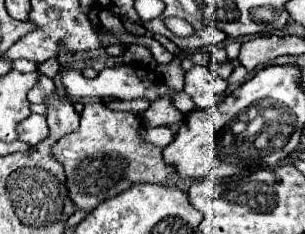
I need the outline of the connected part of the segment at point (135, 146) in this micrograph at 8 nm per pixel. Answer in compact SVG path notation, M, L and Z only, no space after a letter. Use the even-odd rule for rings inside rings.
M103 102L85 104L79 128L53 146L53 156L65 166L69 196L77 208L91 212L101 202L125 192L133 184L159 184L173 174L173 168L165 164L161 156L161 148L147 144L139 136L139 128L139 116L115 112Z

